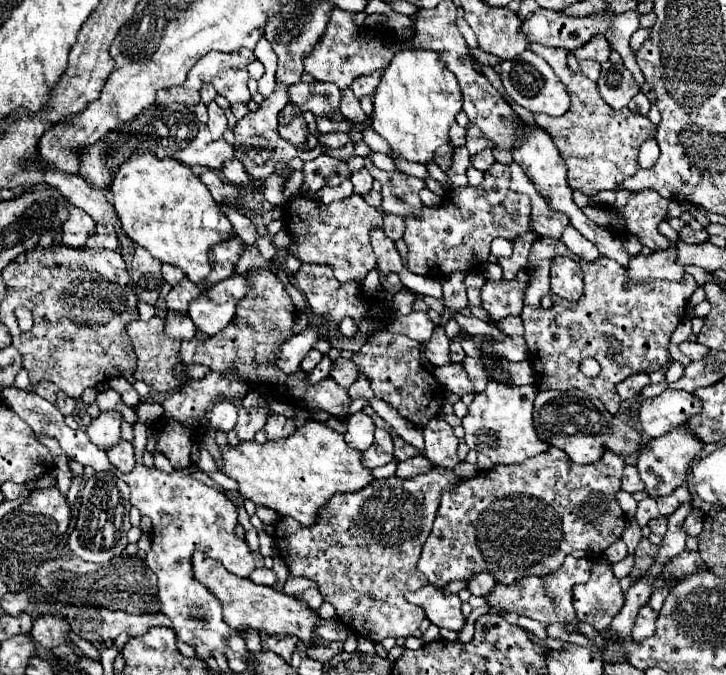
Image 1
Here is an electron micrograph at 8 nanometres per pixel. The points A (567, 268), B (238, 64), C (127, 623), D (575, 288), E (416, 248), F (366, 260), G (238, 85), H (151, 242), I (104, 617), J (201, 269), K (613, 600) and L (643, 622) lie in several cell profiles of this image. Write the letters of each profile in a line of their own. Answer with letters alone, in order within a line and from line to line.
A D
B G
C I
E
F
H J
K
L

